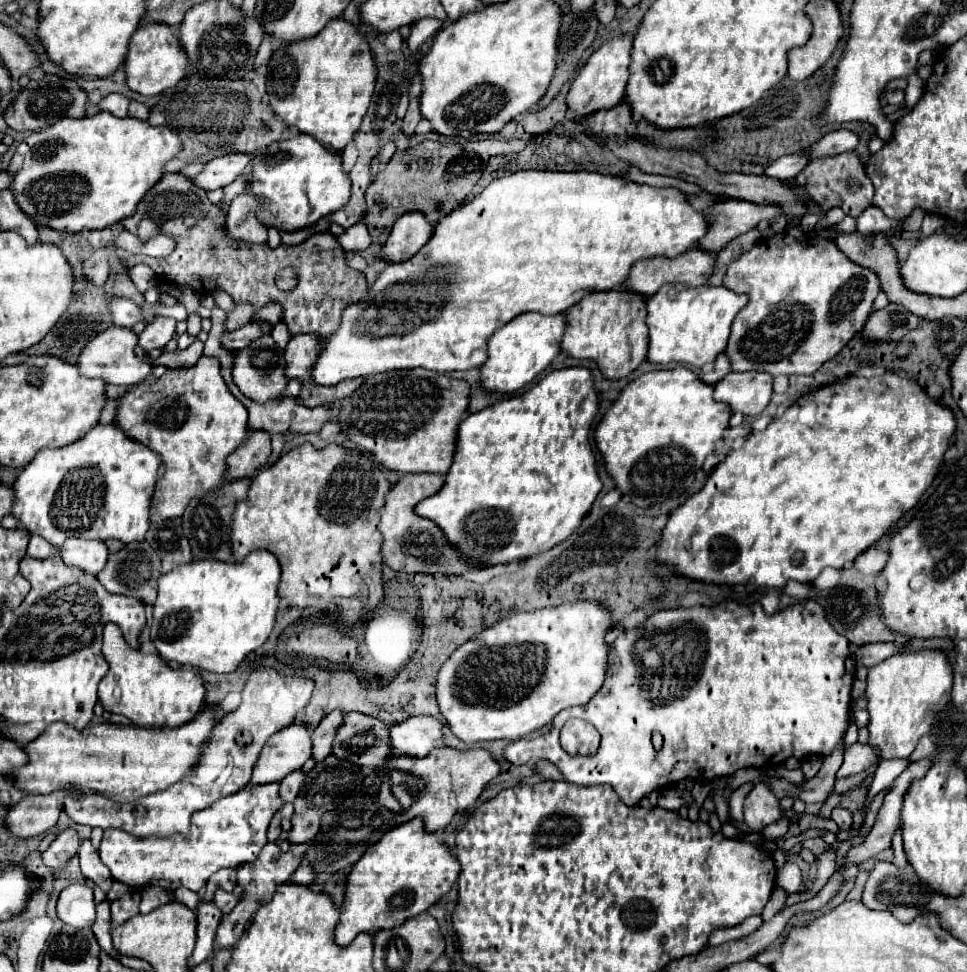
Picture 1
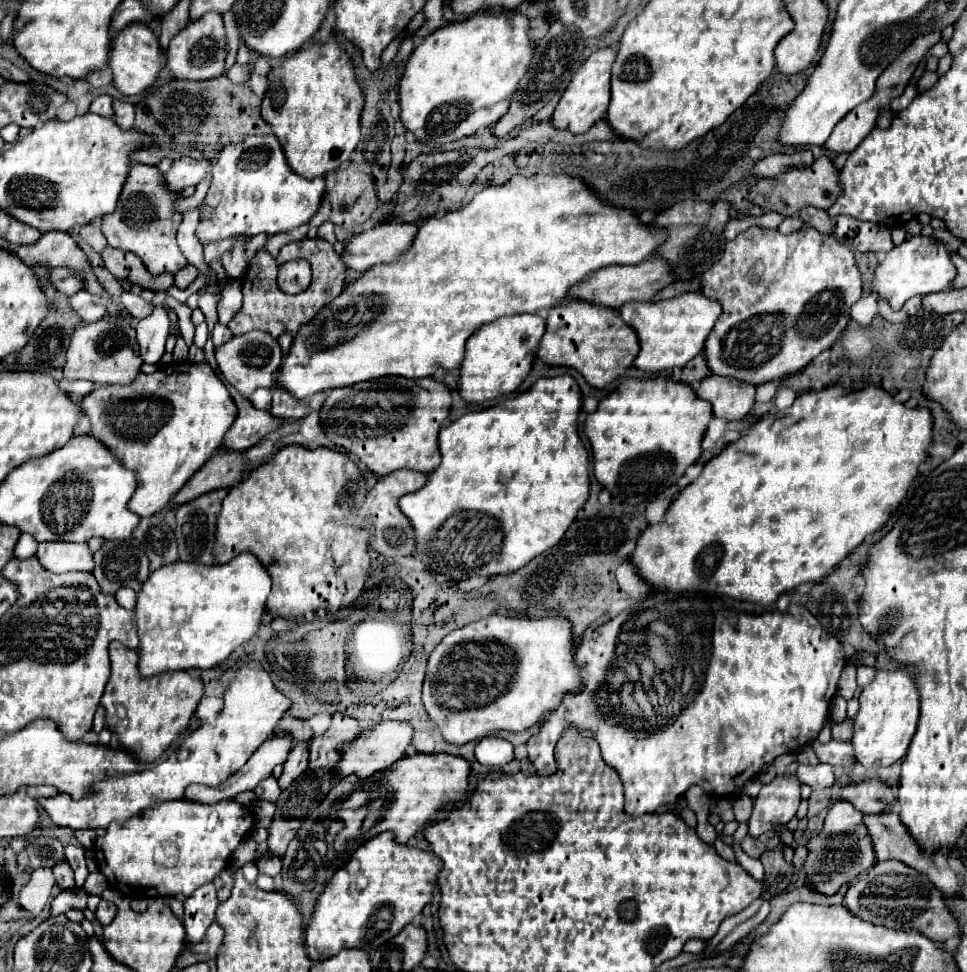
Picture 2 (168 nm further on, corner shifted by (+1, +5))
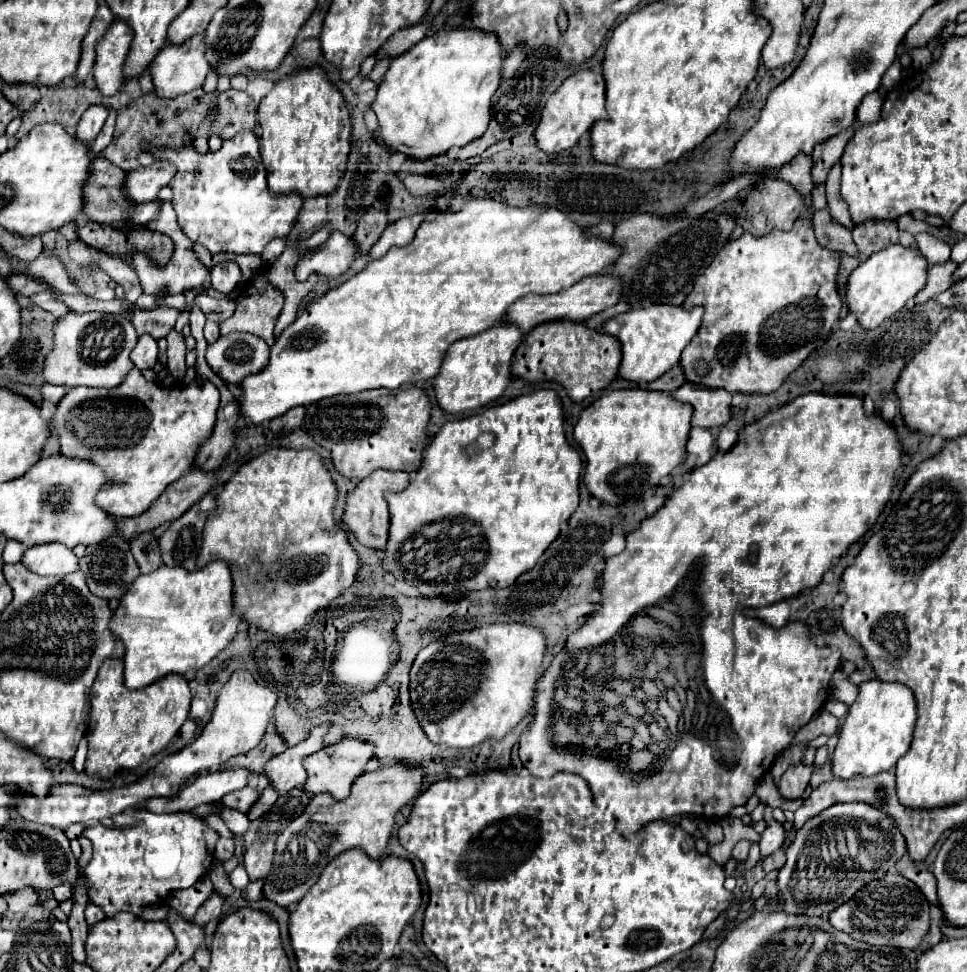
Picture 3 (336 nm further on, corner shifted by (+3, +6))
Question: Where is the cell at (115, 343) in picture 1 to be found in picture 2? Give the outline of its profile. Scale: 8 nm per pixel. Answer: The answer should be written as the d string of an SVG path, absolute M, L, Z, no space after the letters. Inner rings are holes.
M107 319L93 321L93 323L81 323L71 337L69 349L65 353L65 365L63 375L67 379L85 379L93 383L107 383L107 385L129 385L137 375L141 367L141 357L135 355L131 345L119 347L113 341L113 325Z

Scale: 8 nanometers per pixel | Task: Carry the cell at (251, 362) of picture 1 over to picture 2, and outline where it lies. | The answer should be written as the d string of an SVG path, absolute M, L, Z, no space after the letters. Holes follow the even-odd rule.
M249 331L217 347L217 365L223 377L245 397L249 397L259 387L273 385L273 375L281 367L281 361L283 353L277 339L269 337L269 333L265 331Z

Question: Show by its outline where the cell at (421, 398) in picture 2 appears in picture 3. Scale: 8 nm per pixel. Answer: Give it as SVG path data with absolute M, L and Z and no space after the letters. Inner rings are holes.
M415 384L397 390L377 388L347 396L333 396L307 406L305 430L315 442L331 452L335 468L351 478L361 480L377 468L417 472L423 464L423 452L429 444L427 424L431 420L431 398Z

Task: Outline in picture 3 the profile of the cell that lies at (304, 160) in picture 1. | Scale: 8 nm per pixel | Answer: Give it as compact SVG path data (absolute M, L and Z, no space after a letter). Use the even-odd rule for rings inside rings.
M243 132L233 136L231 140L225 140L221 150L207 152L205 156L199 156L191 146L185 146L181 150L161 150L153 146L145 146L145 150L153 152L157 160L171 160L177 166L175 180L171 180L173 188L173 208L177 212L179 228L187 238L193 242L203 244L207 250L219 254L219 252L233 252L233 254L261 254L263 248L269 244L269 240L277 236L287 236L301 212L301 206L305 198L297 192L287 194L271 194L267 186L267 172L265 164L259 152L259 138L253 132Z

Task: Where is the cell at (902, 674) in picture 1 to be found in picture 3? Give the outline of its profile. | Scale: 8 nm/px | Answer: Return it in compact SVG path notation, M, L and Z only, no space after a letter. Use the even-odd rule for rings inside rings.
M877 678L863 682L859 686L859 696L849 706L849 714L841 726L841 732L839 732L839 744L837 744L833 760L831 760L833 774L837 778L847 780L847 778L853 778L857 774L873 776L873 774L879 774L883 770L891 770L897 764L897 760L909 750L911 740L913 740L915 722L917 722L917 700L915 700L911 688L907 688L905 684L899 684L899 682L883 682Z

